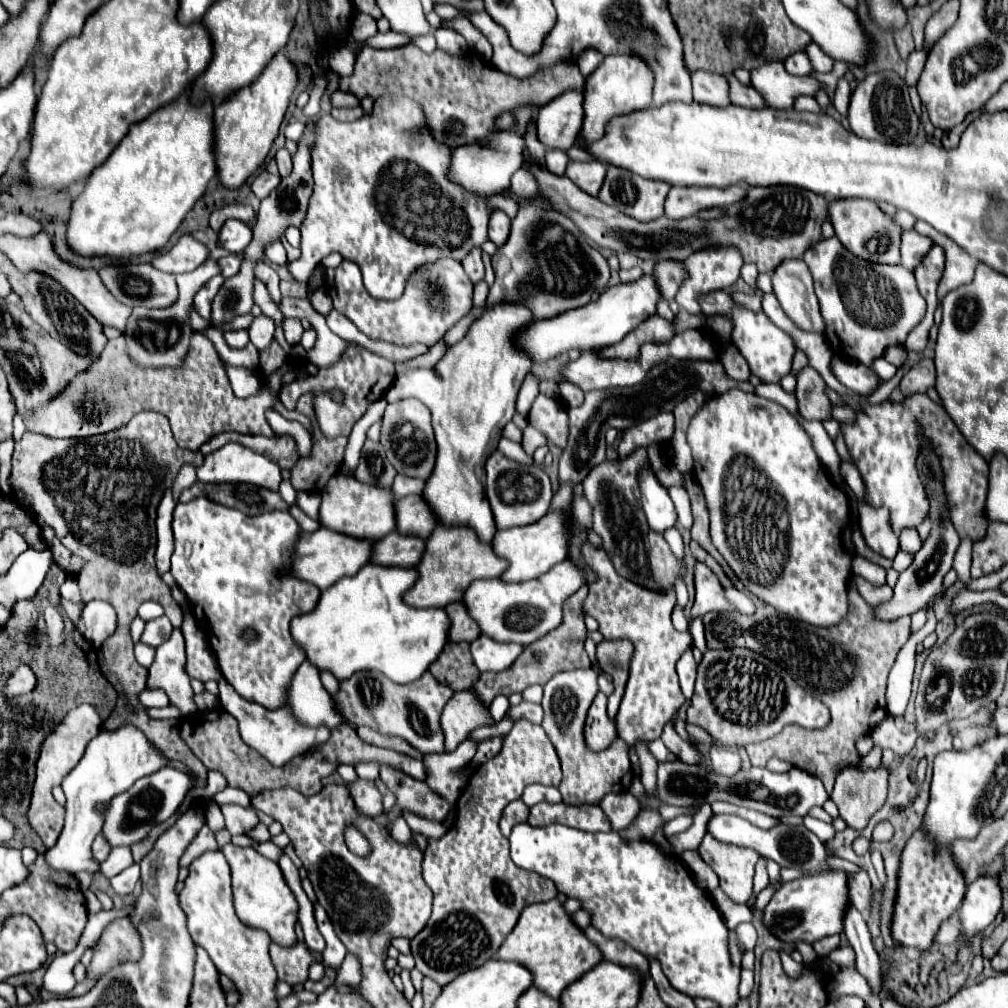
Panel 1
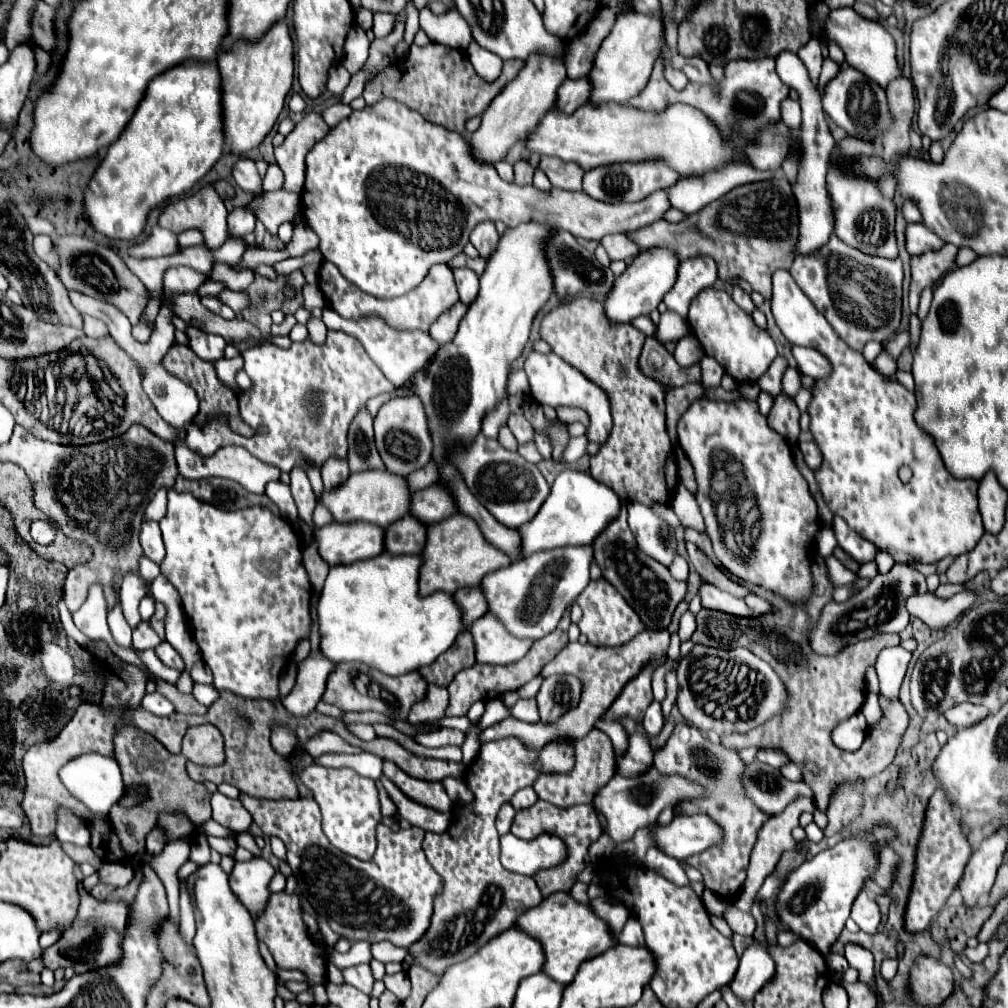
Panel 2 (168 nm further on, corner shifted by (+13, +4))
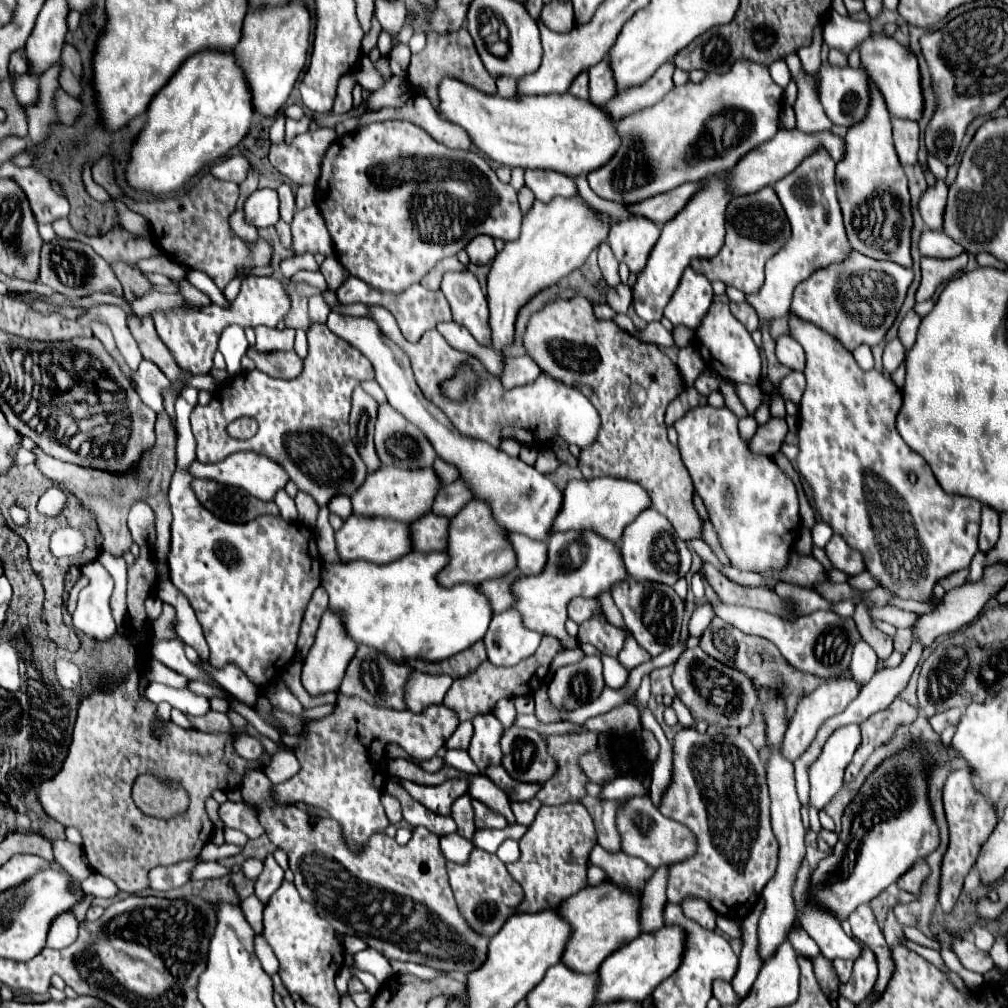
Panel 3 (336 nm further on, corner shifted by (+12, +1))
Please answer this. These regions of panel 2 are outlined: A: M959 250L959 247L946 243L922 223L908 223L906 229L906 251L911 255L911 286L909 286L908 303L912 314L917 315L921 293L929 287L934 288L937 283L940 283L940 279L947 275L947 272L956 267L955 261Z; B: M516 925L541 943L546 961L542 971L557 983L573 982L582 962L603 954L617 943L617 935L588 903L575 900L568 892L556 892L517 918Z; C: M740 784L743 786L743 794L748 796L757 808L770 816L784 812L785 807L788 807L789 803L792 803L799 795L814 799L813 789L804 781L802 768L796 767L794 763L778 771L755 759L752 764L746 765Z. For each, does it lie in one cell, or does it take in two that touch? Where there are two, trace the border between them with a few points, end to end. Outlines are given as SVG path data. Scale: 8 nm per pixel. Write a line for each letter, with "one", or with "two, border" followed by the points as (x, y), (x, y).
A: two, border (946, 243), (939, 249), (925, 251), (911, 257)
B: one
C: two, border (780, 771), (792, 781), (804, 781)

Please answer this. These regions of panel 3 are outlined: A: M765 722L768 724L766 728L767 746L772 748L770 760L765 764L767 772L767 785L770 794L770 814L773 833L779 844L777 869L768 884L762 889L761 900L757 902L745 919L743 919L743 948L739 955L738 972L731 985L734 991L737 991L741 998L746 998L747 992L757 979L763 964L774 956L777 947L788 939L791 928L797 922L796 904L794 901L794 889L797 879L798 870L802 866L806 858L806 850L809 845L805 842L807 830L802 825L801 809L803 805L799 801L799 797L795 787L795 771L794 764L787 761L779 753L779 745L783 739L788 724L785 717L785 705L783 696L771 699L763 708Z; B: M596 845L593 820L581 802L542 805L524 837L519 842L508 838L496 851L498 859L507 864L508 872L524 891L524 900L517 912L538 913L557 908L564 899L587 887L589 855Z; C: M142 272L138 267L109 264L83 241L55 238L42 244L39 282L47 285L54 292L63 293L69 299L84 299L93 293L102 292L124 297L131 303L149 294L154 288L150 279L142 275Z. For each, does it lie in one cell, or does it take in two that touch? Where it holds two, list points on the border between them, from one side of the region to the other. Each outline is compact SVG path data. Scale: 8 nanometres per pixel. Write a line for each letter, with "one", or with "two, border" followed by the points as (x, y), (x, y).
A: two, border (762, 899), (762, 910), (756, 925), (757, 957), (762, 964)
B: two, border (519, 842), (520, 855), (518, 860), (507, 864)
C: two, border (111, 264), (110, 267), (123, 290), (123, 296)

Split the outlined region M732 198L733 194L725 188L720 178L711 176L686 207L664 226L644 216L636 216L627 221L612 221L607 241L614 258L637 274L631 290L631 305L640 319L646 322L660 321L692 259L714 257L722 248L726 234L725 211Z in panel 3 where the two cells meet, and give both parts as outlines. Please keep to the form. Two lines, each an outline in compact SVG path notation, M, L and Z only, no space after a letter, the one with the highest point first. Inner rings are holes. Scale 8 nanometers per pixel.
M718 176L706 179L702 189L687 203L686 207L664 226L658 241L652 248L646 266L637 273L632 287L632 304L640 319L660 321L680 279L693 258L714 257L725 241L725 211L733 194L725 188Z
M636 216L627 221L612 221L607 241L614 258L637 274L646 266L661 231L660 224L644 216Z

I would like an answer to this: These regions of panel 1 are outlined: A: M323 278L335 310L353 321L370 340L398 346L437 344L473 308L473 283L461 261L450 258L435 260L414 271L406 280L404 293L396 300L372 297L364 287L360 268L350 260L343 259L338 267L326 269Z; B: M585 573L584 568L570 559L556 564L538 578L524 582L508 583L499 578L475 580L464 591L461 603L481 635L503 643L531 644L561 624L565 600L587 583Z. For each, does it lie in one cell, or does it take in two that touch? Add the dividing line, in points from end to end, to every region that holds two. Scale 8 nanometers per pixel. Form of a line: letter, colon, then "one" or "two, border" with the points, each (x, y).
A: one
B: one

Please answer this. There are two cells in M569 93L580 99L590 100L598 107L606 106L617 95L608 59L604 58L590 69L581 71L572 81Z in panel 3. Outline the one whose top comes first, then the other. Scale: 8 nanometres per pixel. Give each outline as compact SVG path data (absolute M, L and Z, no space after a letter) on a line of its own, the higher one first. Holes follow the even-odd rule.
M607 58L588 69L588 93L590 102L598 107L606 106L617 95L614 76L611 75L610 64Z
M588 70L581 71L579 75L575 77L572 84L569 87L569 93L574 97L580 99L589 100L588 93L589 73Z

